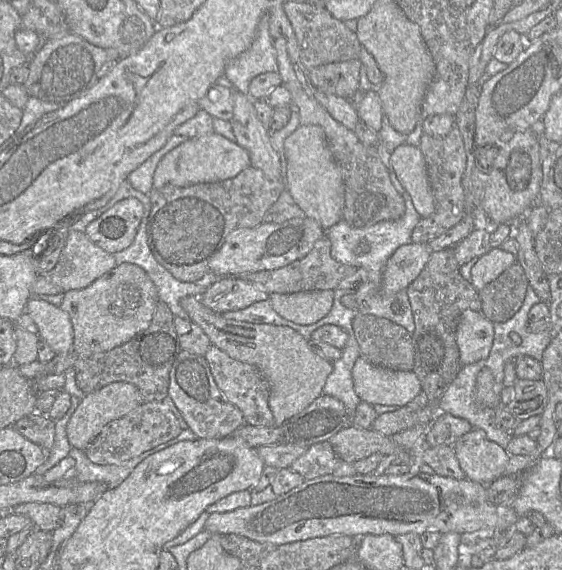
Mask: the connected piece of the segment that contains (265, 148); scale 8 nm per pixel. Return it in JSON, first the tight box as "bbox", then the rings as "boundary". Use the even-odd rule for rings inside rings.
{"bbox":[230,89,281,180],"boundary":[[[235,89],[232,90],[233,116],[230,120],[236,143],[247,150],[250,166],[261,170],[272,180],[281,179],[278,153],[270,142],[270,131],[257,117],[253,99]]]}

